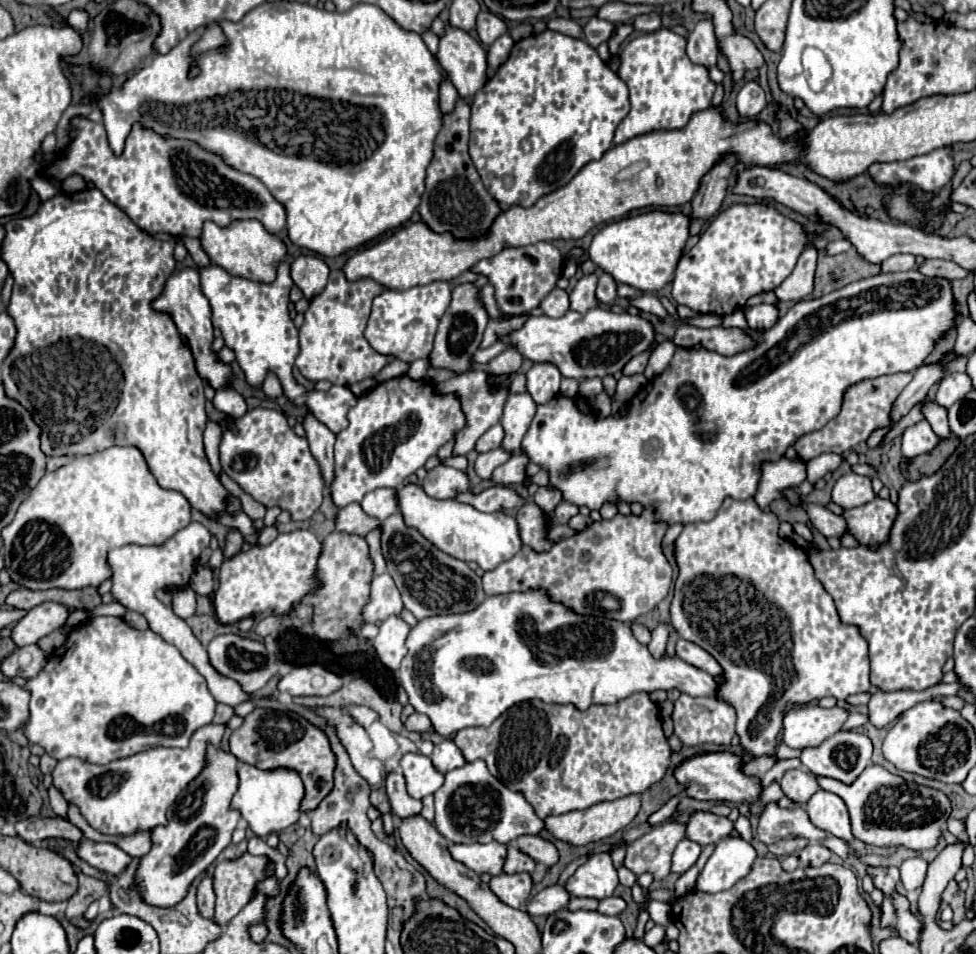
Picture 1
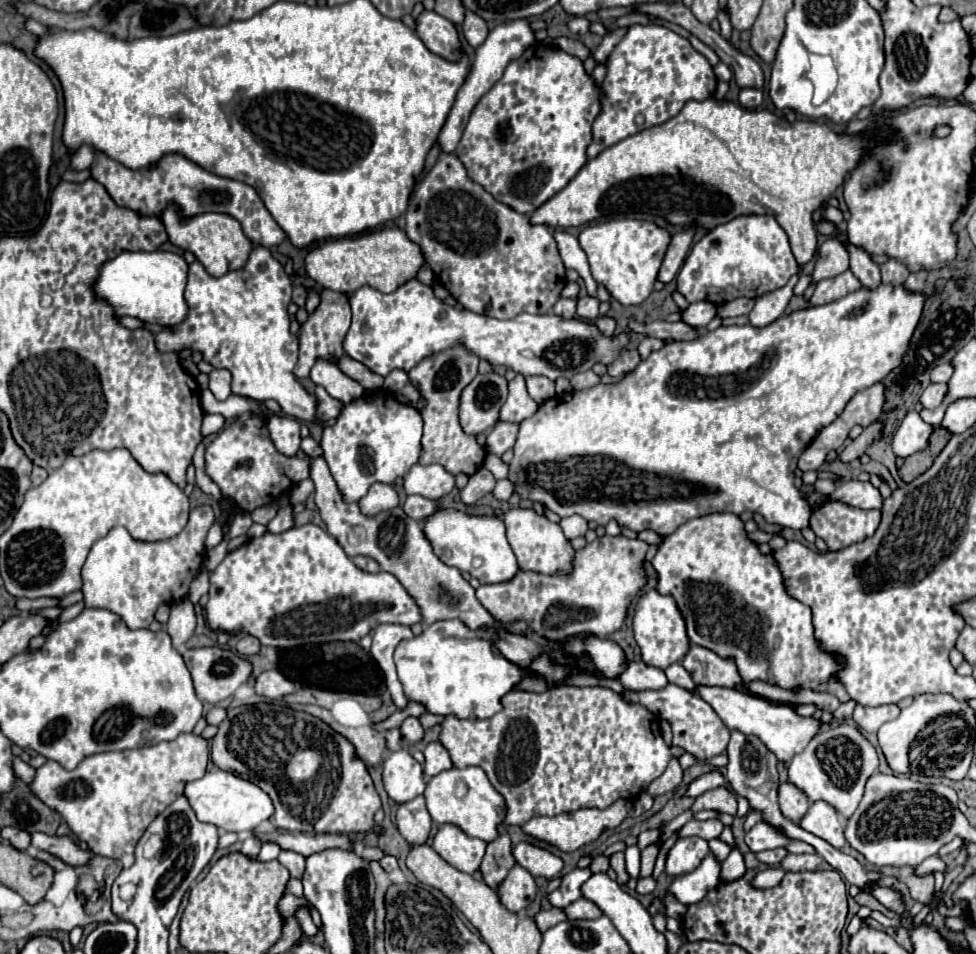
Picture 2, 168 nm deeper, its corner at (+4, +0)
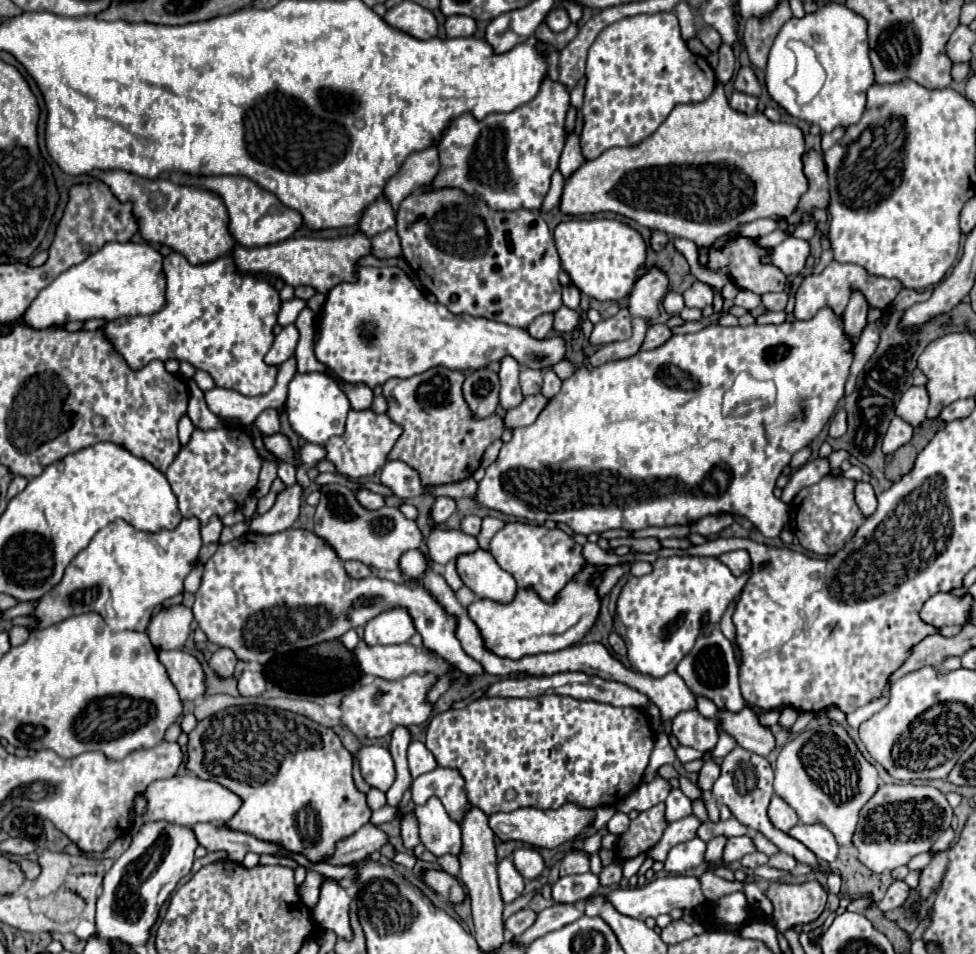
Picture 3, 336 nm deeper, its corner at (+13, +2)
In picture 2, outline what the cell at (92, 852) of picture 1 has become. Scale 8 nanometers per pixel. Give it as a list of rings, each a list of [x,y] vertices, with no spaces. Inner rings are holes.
[[[33,833],[31,847],[47,851],[47,853],[59,857],[67,865],[85,865],[91,857],[89,851],[79,849],[69,837],[49,837],[45,833]]]

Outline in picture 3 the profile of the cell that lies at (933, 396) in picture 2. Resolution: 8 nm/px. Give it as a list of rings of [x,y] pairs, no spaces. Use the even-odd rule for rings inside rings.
[[[912,385],[896,405],[896,415],[900,415],[904,421],[910,425],[920,425],[926,419],[926,409],[928,409],[928,391],[926,387],[916,387]]]

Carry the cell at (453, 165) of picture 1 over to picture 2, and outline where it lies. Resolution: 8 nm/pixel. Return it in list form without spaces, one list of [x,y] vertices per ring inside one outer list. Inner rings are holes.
[[[441,153],[435,167],[417,187],[415,199],[405,211],[405,233],[421,247],[425,265],[437,275],[439,283],[469,311],[509,319],[517,313],[547,315],[561,299],[565,287],[565,265],[559,257],[557,243],[547,225],[533,225],[529,215],[495,201],[481,185],[475,185],[457,155]]]

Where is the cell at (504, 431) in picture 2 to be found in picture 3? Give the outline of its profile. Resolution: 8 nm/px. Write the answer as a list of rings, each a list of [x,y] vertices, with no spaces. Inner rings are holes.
[[[532,395],[526,397],[522,401],[520,407],[510,409],[504,417],[504,427],[506,429],[518,429],[518,427],[526,427],[532,425],[536,421],[536,417],[540,415],[540,411],[544,409],[544,405],[548,403],[548,399],[544,395]]]

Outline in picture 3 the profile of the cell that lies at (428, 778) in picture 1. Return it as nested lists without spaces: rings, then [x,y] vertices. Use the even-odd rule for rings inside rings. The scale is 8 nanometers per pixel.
[[[376,745],[362,747],[358,751],[358,759],[362,777],[370,787],[376,787],[380,791],[388,791],[388,787],[392,787],[396,781],[396,767],[388,749]]]

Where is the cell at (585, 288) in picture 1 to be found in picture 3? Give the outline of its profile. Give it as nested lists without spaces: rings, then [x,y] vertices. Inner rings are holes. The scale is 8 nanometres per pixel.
[[[548,313],[548,315],[540,315],[540,319],[534,319],[528,327],[528,333],[532,337],[548,337],[552,333],[552,323],[554,323],[554,313]]]

